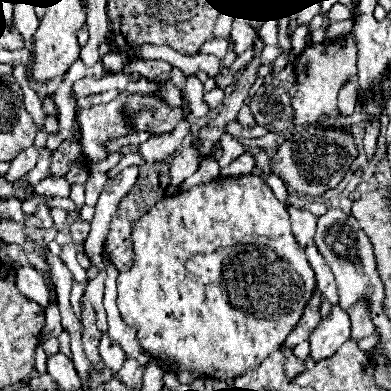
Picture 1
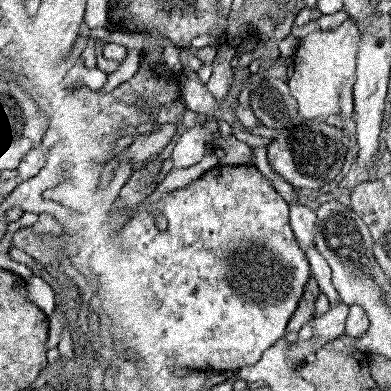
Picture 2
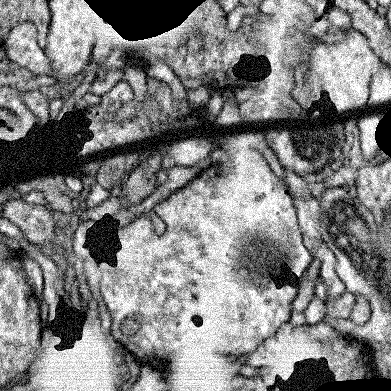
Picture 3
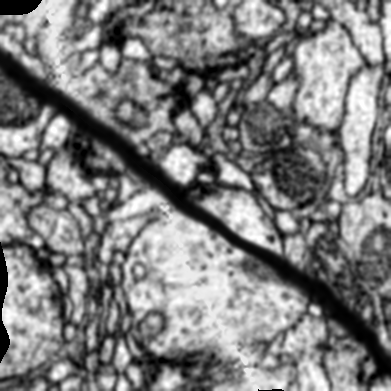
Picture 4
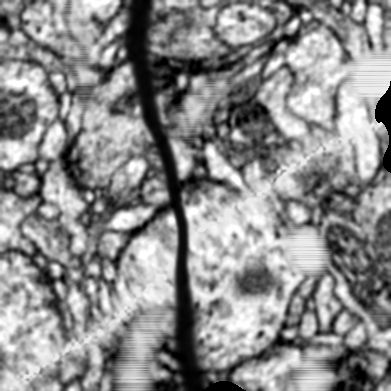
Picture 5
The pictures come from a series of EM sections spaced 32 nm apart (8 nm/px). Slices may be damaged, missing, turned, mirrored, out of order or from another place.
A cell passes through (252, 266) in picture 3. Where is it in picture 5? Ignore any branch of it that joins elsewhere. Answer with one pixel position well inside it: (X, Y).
(210, 267)

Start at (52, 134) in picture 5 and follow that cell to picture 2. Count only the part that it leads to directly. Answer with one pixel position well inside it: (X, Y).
(35, 161)

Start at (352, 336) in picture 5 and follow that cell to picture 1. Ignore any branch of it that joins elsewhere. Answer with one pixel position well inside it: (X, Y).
(362, 326)

